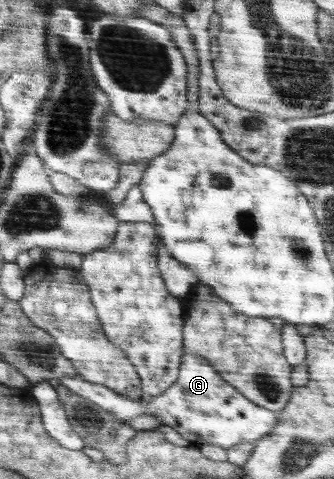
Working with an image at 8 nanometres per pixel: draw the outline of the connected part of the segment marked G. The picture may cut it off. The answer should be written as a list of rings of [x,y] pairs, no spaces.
[[[184,354],[181,358],[178,379],[163,394],[151,403],[131,400],[117,395],[103,384],[87,382],[80,376],[60,378],[60,384],[78,396],[83,396],[119,420],[132,419],[141,415],[158,416],[164,424],[171,426],[185,440],[197,445],[215,445],[227,450],[240,442],[255,442],[267,436],[279,420],[279,415],[264,407],[257,406],[247,396],[240,394],[234,386],[225,382],[213,364],[201,356]]]

